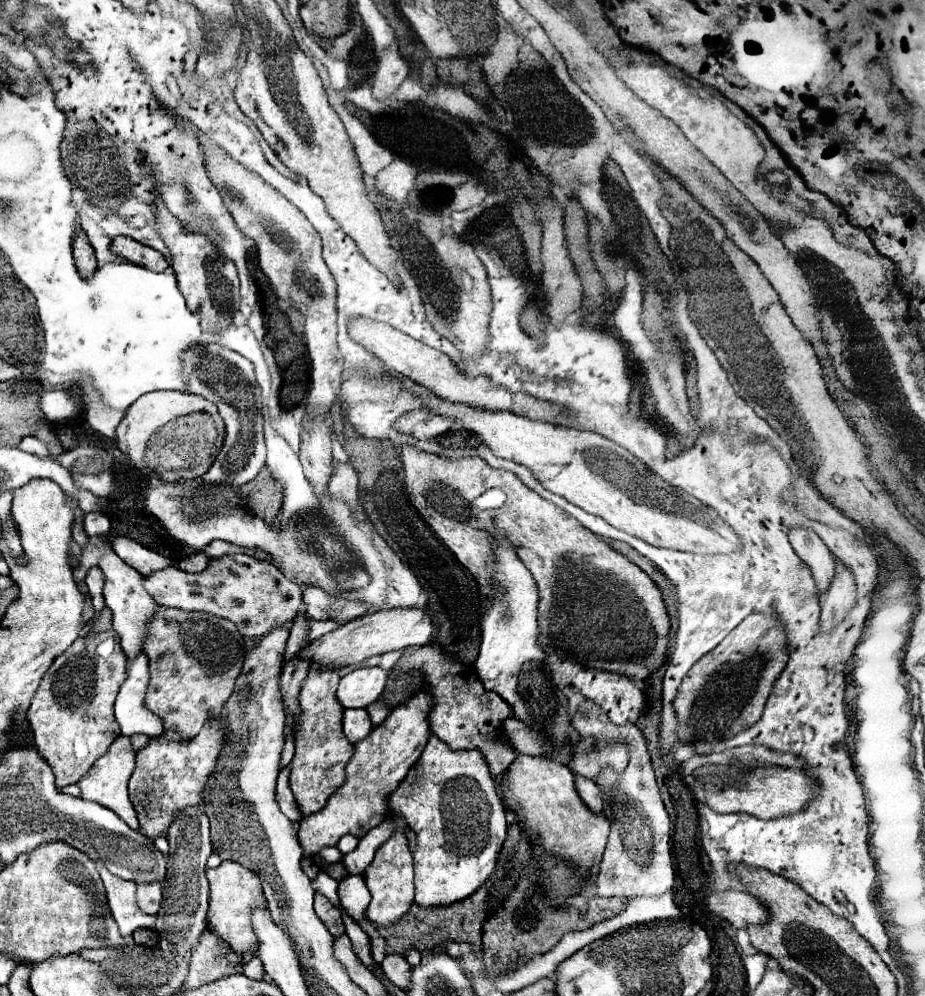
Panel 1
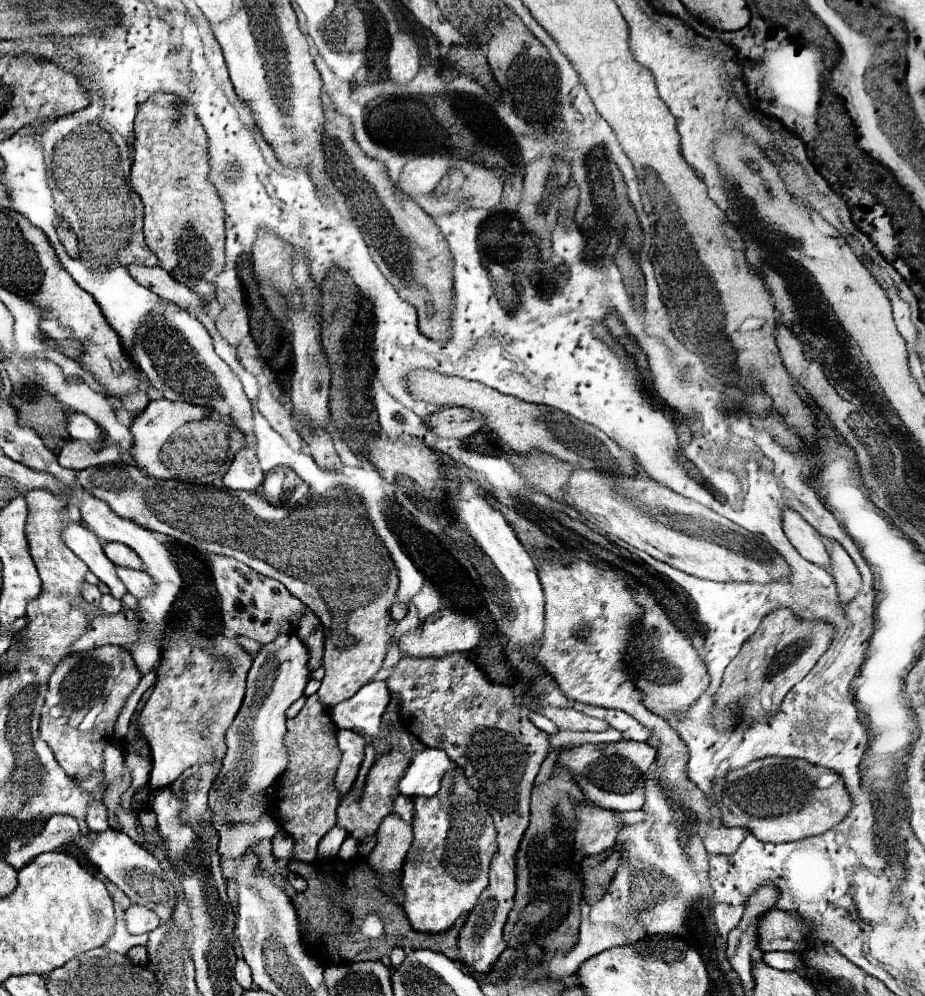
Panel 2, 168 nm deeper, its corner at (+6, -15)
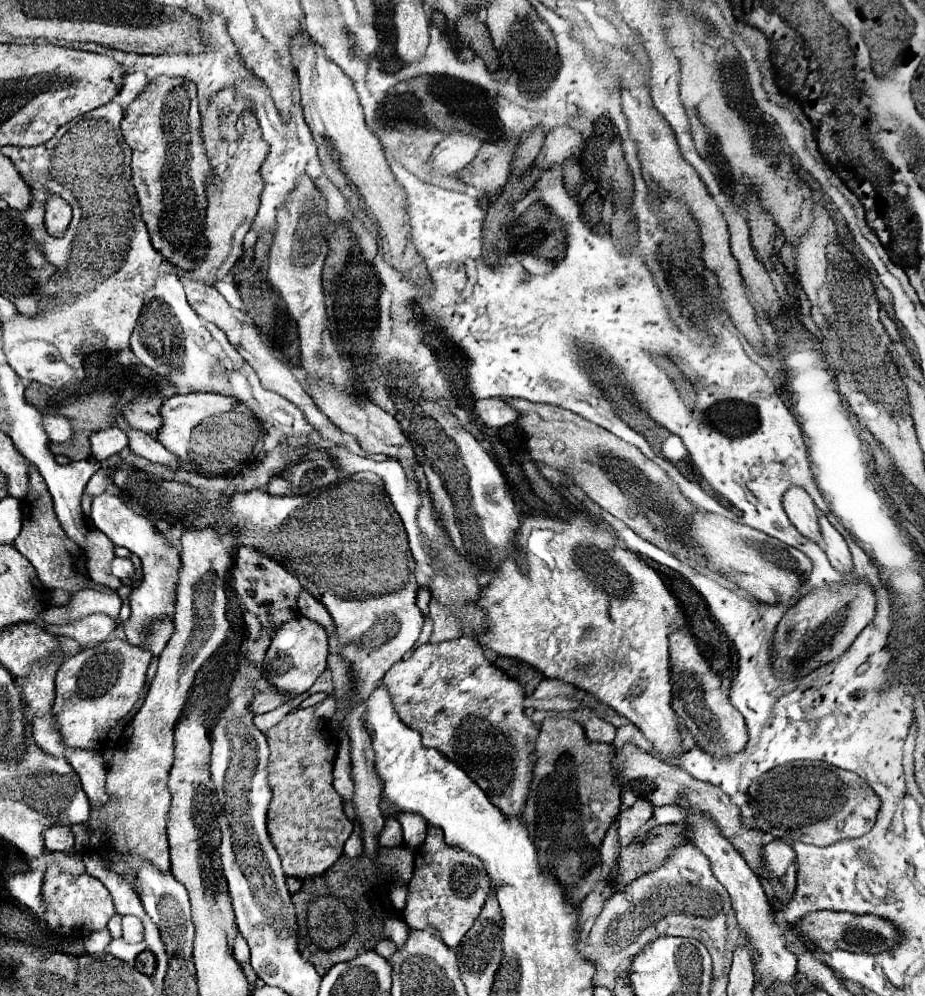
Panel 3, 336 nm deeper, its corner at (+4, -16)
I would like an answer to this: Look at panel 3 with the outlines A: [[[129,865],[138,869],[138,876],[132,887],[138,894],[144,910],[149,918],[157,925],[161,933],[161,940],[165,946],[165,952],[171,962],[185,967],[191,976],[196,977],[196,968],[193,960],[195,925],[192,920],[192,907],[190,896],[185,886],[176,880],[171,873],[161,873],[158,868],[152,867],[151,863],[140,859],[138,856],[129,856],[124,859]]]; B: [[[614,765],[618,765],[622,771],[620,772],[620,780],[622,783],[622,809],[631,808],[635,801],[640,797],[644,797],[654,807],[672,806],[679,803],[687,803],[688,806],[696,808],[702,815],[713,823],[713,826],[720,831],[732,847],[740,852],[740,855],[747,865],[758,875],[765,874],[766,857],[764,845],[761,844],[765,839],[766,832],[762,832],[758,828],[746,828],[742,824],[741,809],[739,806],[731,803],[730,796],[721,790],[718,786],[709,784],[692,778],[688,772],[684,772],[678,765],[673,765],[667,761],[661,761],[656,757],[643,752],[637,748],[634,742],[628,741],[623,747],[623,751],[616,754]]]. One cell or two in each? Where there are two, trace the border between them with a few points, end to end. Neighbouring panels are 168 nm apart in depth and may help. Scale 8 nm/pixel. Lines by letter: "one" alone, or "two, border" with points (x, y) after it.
A: one
B: one

